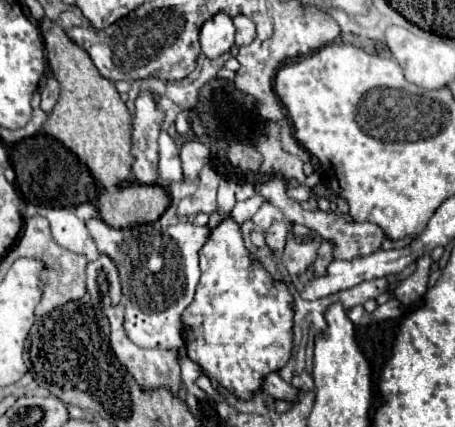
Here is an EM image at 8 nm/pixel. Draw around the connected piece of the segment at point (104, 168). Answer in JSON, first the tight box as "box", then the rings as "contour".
{"box":[40,18,132,188],"contour":[[[44,18],[40,32],[50,70],[60,82],[60,98],[44,124],[46,134],[72,150],[104,188],[114,188],[128,182],[132,174],[132,116],[126,104],[120,100],[118,90],[110,80],[100,76],[90,56],[80,46],[70,42],[58,24]]]}

